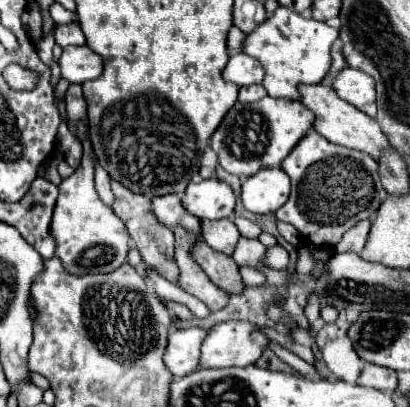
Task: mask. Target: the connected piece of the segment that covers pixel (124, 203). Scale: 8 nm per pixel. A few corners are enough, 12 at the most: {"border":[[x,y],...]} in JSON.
{"border":[[112,181],[112,211],[144,263],[178,285],[174,233],[150,199]]}

